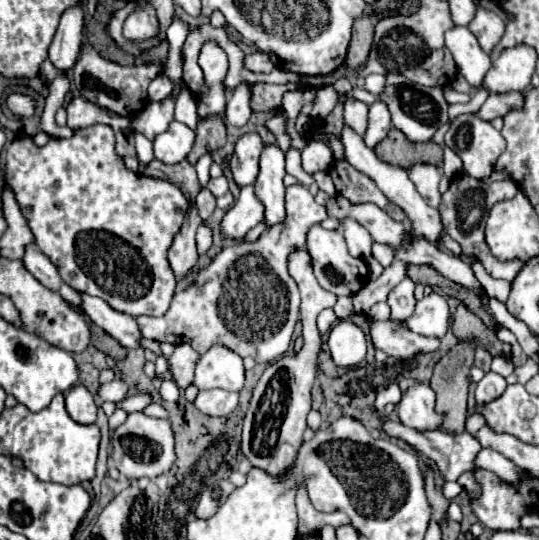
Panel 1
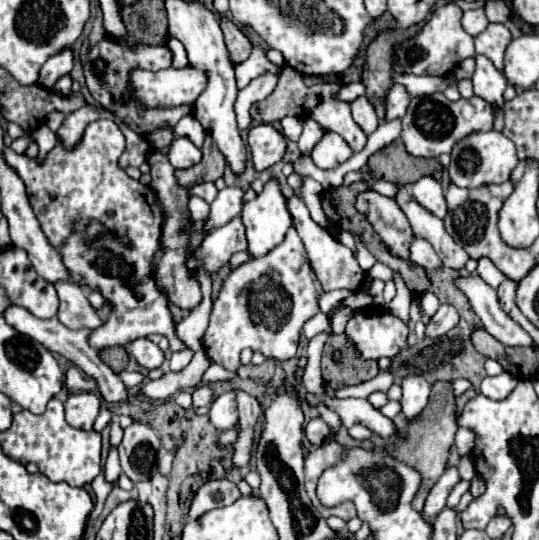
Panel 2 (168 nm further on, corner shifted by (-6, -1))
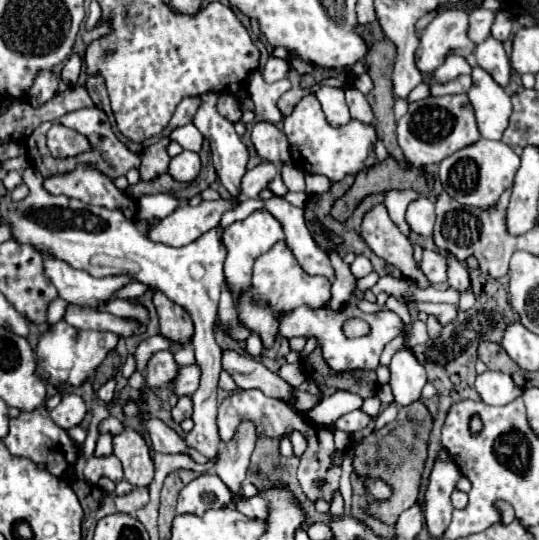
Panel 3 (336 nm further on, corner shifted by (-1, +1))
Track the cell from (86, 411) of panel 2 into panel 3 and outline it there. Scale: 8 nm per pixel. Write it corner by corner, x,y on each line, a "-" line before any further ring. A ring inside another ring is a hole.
68,393
68,395
60,401
60,405
50,411
54,423
60,425
62,429
72,429
72,427
80,425
80,423
84,421
86,413
88,413
86,403
84,403
84,399
82,399
80,395
76,395
76,393

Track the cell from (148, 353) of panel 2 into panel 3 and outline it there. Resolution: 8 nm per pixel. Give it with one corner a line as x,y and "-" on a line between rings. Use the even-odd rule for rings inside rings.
158,351
148,359
144,375
146,375
148,385
168,387
168,383
176,377
176,371
178,371
178,365
176,365
172,353
170,351

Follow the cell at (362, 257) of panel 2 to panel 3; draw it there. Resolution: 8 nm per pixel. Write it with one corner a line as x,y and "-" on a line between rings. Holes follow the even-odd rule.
358,255
356,261
350,265
350,271
354,273
356,279
360,279
360,277
364,277
364,275
368,275
372,271
372,263
364,255

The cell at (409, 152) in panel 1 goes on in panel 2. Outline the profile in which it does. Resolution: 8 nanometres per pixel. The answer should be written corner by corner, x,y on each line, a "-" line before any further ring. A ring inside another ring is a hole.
401,139
393,141
389,147
371,155
367,167
373,179
391,181
395,185
407,185
419,181
425,175
433,175
435,171
441,171
439,161
409,155

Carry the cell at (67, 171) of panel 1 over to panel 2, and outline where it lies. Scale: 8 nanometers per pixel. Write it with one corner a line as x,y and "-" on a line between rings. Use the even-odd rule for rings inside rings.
99,119
99,121
93,121
89,127
87,127
87,131
85,131
85,135
83,135
83,139
81,139
81,143
75,147
75,151
65,151
61,145
55,145
53,147
53,151
47,155
47,159
39,165
35,159
29,159
29,157
25,157
25,155
17,155
15,151
11,151
9,147
5,147
5,161
9,161
9,165
13,165
13,171
23,179
23,183
25,183
25,187
27,187
27,195
29,195
29,201
31,201
31,207
33,207
33,211
35,211
35,215
37,215
37,219
39,219
39,223
41,223
41,229
43,229
43,233
47,235
47,239
51,241
51,245
53,247
57,247
59,251
61,251
61,255
63,255
63,261
65,261
65,265
67,265
67,269
71,271
71,275
73,275
73,281
75,283
79,283
79,285
93,285
97,291
101,291
103,293
103,297
109,301
109,305
113,307
113,311
111,311
111,315
109,315
109,319
99,327
99,329
95,329
95,331
91,331
89,333
89,337
87,337
87,341
89,341
89,345
91,347
95,347
95,349
107,349
107,347
125,347
125,345
129,345
129,343
133,343
135,339
139,339
139,337
147,337
147,335
151,335
151,333
161,333
161,335
165,335
167,339
169,339
169,343
171,343
171,349
173,351
181,351
181,349
185,349
185,345
175,337
175,323
173,323
173,319
171,319
171,313
169,313
169,301
167,301
167,297
165,297
165,293
155,285
155,279
153,279
153,275
151,275
151,257
155,255
155,251
157,251
157,245
159,245
159,239
161,239
161,229
163,229
163,211
161,211
161,205
159,205
159,201
157,201
157,195
149,189
149,187
145,187
145,185
141,185
139,181
135,181
135,179
131,179
131,177
127,177
127,173
117,165
117,159
121,157
121,153
123,153
123,149
125,149
125,137
123,137
123,133
121,133
121,129
113,123
113,121
107,121
107,119
-
89,219
97,219
97,221
101,221
105,227
109,227
113,233
117,233
117,235
121,235
121,233
125,233
127,237
129,237
129,241
131,241
131,245
129,247
125,247
119,239
117,239
117,235
109,235
109,237
99,237
99,239
95,239
93,243
89,243
89,245
85,245
85,225
87,225
87,221

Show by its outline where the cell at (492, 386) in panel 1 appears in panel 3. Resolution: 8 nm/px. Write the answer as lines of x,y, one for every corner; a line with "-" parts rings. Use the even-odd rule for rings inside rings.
484,371
476,377
476,391
480,399
488,405
504,405
522,395
522,389
516,387
510,375
500,371

